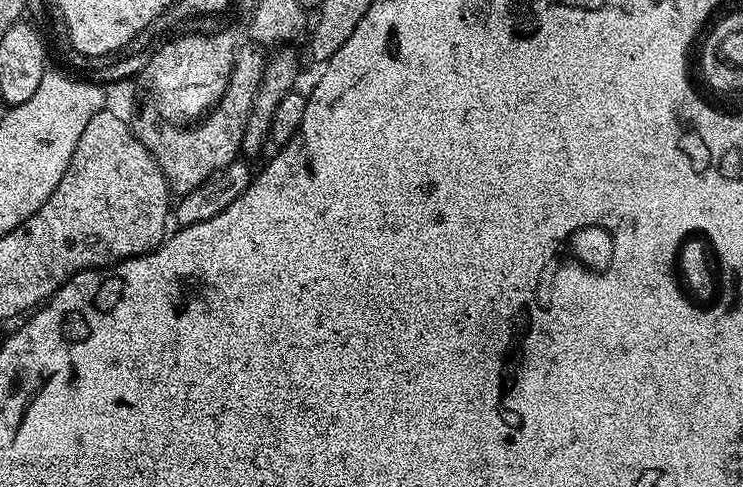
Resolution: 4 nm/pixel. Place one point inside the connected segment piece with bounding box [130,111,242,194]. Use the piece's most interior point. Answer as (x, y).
(186, 160)

